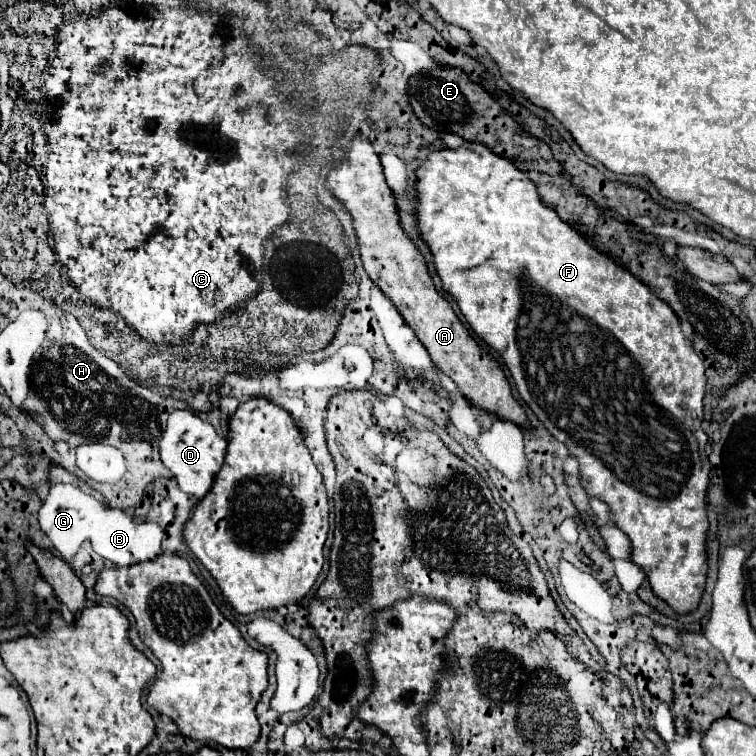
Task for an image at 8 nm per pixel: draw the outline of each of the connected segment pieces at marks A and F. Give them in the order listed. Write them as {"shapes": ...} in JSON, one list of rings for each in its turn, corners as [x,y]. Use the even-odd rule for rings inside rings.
{"shapes":[[[[356,136],[354,144],[348,148],[346,164],[334,168],[328,174],[326,188],[330,188],[334,196],[344,202],[346,210],[354,218],[358,248],[366,274],[394,302],[406,324],[414,330],[416,338],[428,350],[434,366],[458,386],[458,390],[470,404],[490,412],[500,420],[518,424],[518,428],[522,430],[530,430],[528,416],[514,400],[510,382],[504,376],[502,366],[494,360],[494,356],[490,356],[482,346],[474,342],[472,334],[458,320],[450,302],[436,290],[424,254],[400,226],[396,202],[392,190],[384,180],[380,158],[366,138]]],[[[464,144],[456,150],[446,148],[442,152],[432,152],[428,160],[416,170],[416,176],[418,176],[416,192],[420,200],[420,204],[416,206],[418,230],[430,246],[434,266],[442,280],[442,288],[456,298],[470,328],[488,346],[500,352],[500,356],[504,358],[504,364],[508,366],[514,378],[514,384],[522,400],[532,408],[532,412],[546,426],[546,430],[556,440],[564,442],[570,448],[570,452],[576,456],[576,460],[580,462],[582,486],[594,498],[600,498],[610,506],[616,526],[624,534],[628,534],[632,542],[632,548],[634,548],[632,562],[644,568],[654,594],[666,600],[680,614],[694,610],[700,602],[704,582],[706,582],[704,540],[708,530],[706,486],[710,478],[710,462],[708,462],[708,456],[700,450],[708,442],[708,436],[702,430],[702,418],[704,418],[702,398],[704,398],[706,376],[704,376],[704,364],[700,356],[684,340],[678,316],[674,314],[674,310],[670,310],[670,306],[666,306],[664,300],[660,300],[650,290],[650,286],[640,282],[636,276],[630,274],[630,270],[626,270],[622,264],[616,264],[614,260],[610,260],[606,254],[602,254],[592,246],[578,228],[572,228],[562,218],[558,218],[556,210],[546,206],[538,198],[538,190],[534,190],[534,182],[530,182],[530,178],[526,178],[526,174],[522,174],[522,170],[518,170],[514,164],[506,162],[506,158],[498,158],[498,154],[494,154],[492,150],[486,150],[486,146]]]]}

